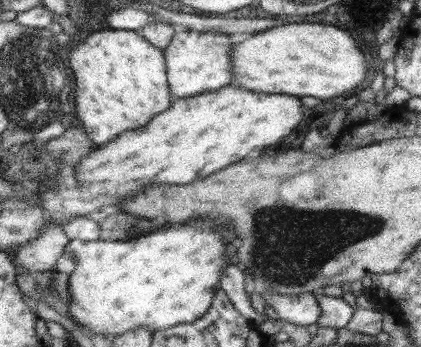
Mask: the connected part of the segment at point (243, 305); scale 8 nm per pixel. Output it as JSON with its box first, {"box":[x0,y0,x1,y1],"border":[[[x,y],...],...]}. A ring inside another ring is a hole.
{"box":[218,265,267,326],"border":[[[227,265],[222,278],[218,281],[218,285],[232,301],[238,313],[241,313],[246,320],[254,322],[255,326],[266,321],[267,317],[265,315],[259,315],[252,309],[250,301],[246,297],[246,291],[244,291],[244,274],[238,266]]]}

